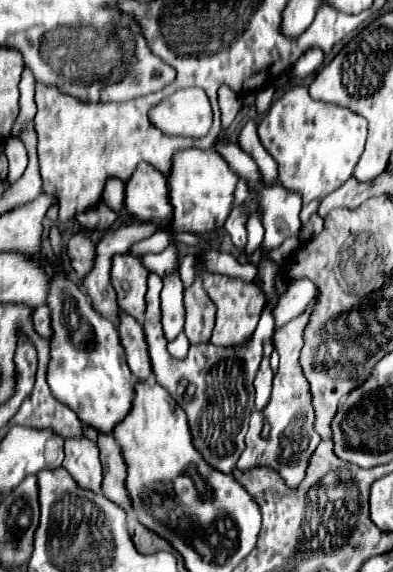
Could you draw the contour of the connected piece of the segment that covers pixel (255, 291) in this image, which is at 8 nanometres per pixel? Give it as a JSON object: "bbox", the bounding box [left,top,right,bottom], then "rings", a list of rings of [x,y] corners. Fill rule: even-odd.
{"bbox":[194,255,266,347],"rings":[[[202,255],[196,257],[194,269],[196,269],[196,277],[202,279],[202,285],[204,285],[206,293],[208,293],[208,297],[218,307],[216,327],[212,331],[210,343],[218,345],[218,347],[236,347],[236,345],[248,343],[250,337],[252,337],[252,333],[254,333],[254,329],[256,329],[256,325],[258,325],[258,315],[260,315],[260,311],[264,309],[264,303],[266,303],[264,291],[254,281],[246,283],[246,281],[242,281],[238,277],[210,273],[206,269],[206,265],[204,265],[204,257]]]}

